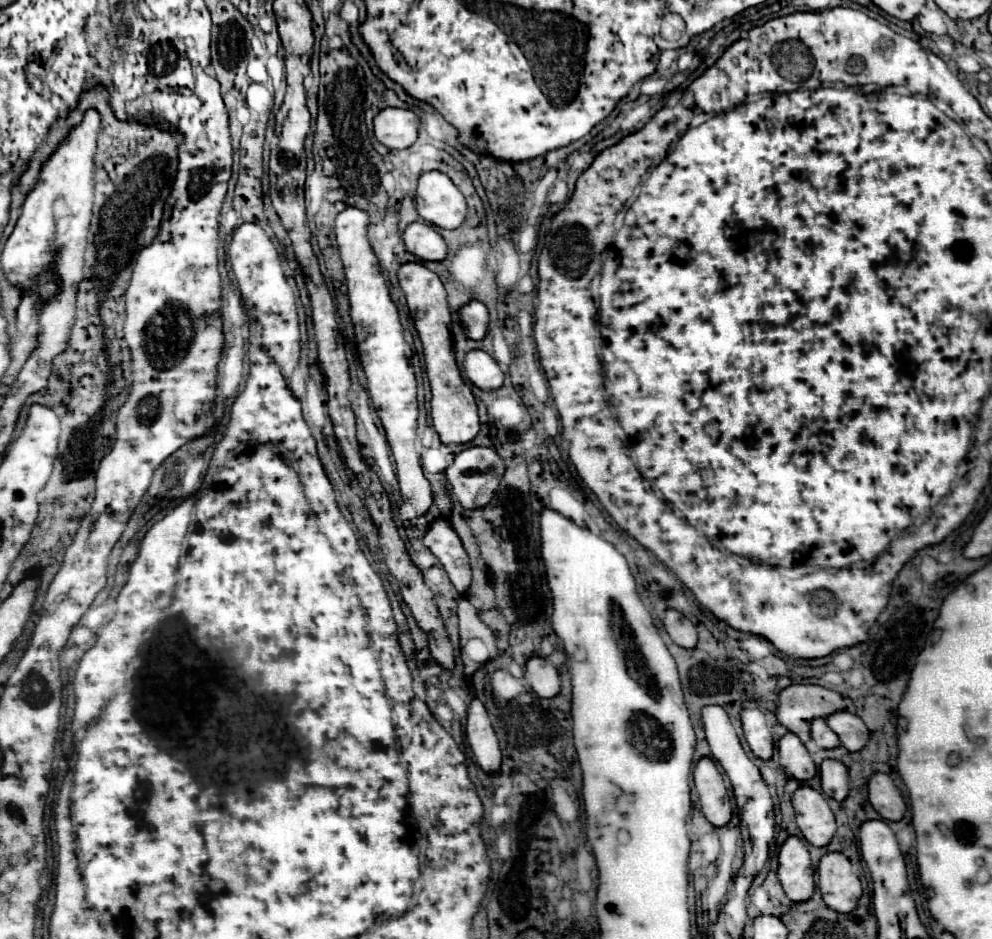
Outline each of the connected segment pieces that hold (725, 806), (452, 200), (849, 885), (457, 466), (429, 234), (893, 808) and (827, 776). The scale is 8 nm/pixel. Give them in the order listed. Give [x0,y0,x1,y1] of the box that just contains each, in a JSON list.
[[693,756,731,826],[415,170,467,228],[819,852,861,912],[445,446,505,508],[403,222,447,262],[869,774,905,822],[819,760,849,800]]

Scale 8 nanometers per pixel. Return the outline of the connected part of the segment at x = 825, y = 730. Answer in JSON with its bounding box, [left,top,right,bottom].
[811,718,841,748]

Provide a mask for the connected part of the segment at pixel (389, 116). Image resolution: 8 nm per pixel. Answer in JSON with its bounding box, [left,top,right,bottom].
[375,108,419,148]

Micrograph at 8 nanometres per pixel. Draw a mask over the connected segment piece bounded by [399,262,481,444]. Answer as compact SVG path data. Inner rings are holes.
M409 262L403 264L399 270L399 284L407 296L409 310L415 320L417 334L423 342L425 362L427 362L427 378L431 384L431 418L437 434L441 436L443 444L465 444L471 442L479 432L479 416L477 416L477 404L471 394L471 388L463 382L461 372L455 362L455 346L449 332L449 306L447 306L447 292L435 272L431 272L427 266Z

